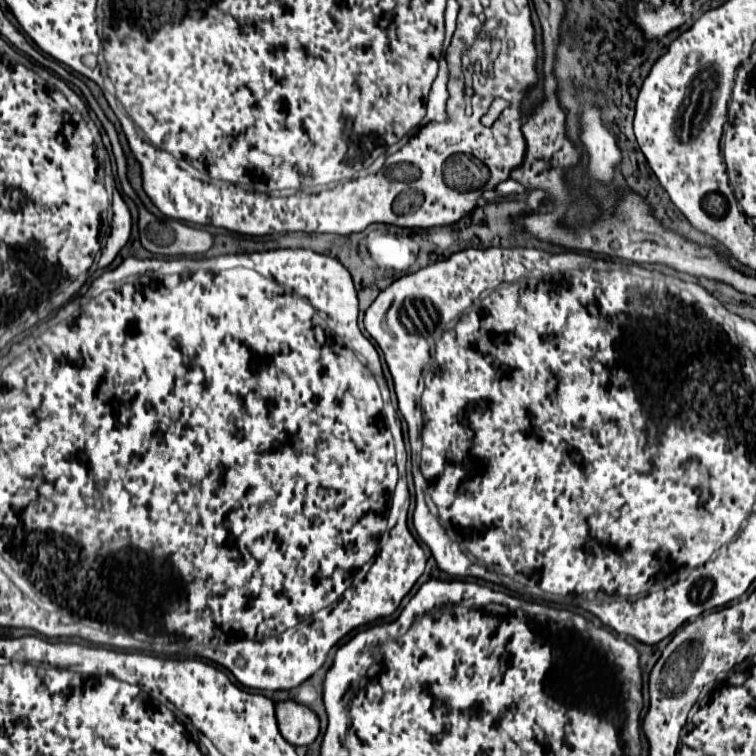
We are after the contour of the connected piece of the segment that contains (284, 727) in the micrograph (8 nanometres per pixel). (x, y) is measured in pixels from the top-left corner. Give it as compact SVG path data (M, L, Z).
M294 700L276 704L276 720L284 740L294 746L312 744L320 732L320 722L316 714L310 708L296 704Z

